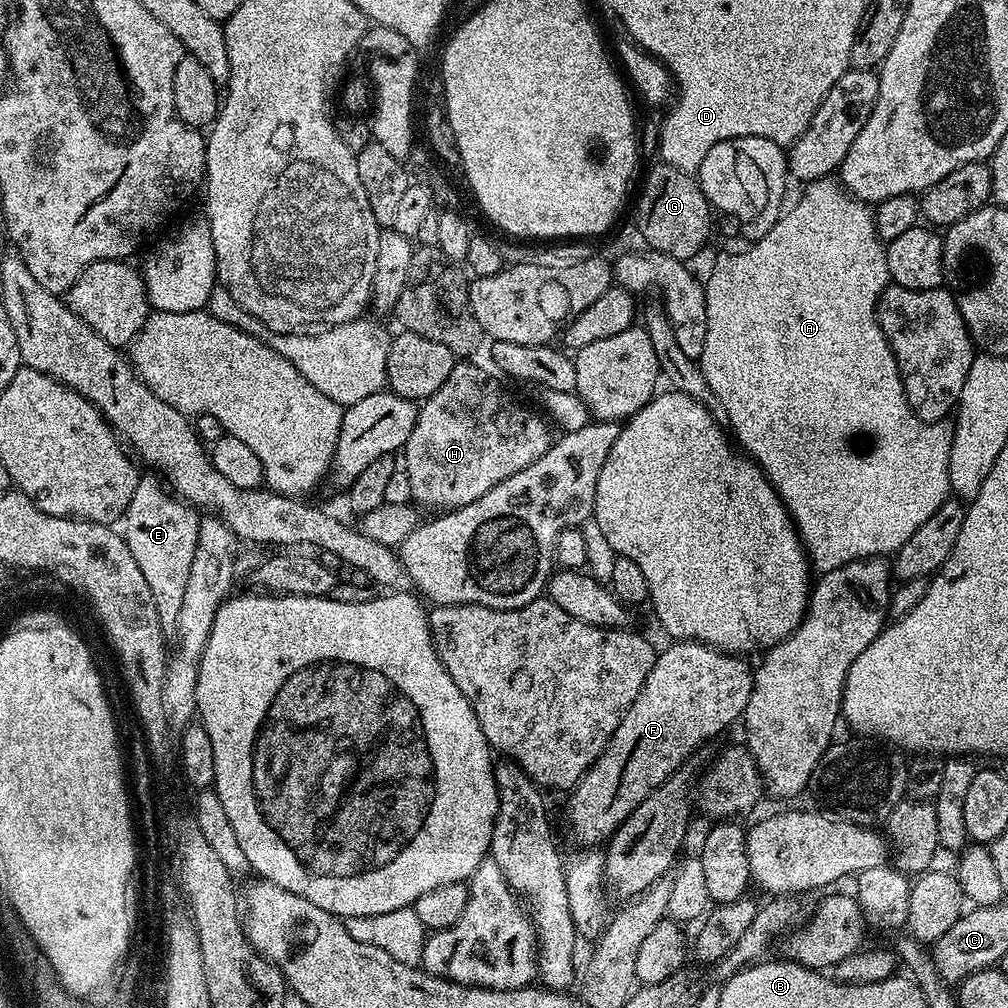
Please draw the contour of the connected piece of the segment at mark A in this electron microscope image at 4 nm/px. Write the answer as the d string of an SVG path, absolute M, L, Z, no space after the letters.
M832 178L811 181L805 188L808 189L801 194L800 201L789 212L787 209L761 240L749 243L748 249L737 256L728 256L725 260L718 261L708 280L706 276L706 346L698 363L714 397L718 398L718 402L726 410L726 424L735 443L755 460L768 481L774 485L787 506L792 521L796 523L796 530L800 533L800 541L804 544L804 551L808 553L811 567L823 574L838 570L838 566L846 566L846 562L865 560L871 556L891 557L906 542L910 542L914 530L918 530L918 526L922 526L922 522L926 522L926 518L930 518L930 514L934 514L934 510L938 510L938 506L949 499L948 471L954 424L948 418L941 420L939 424L927 424L922 422L922 418L918 418L918 414L914 414L904 393L898 362L886 334L882 334L882 326L878 326L876 304L888 287L890 277L884 253L886 244L876 233L873 209L864 201L856 199L843 184Z

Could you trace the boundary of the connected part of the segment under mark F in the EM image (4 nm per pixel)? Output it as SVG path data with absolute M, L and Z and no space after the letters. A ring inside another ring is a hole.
M681 640L679 642L669 643L669 648L659 653L654 662L654 666L650 670L650 674L646 678L646 682L642 686L642 690L638 694L638 698L634 698L634 702L630 706L630 710L626 710L626 714L622 718L622 722L618 722L618 730L614 730L614 734L610 738L610 742L604 747L604 753L597 758L592 764L586 775L577 782L576 787L567 793L568 796L568 828L572 831L574 839L578 840L578 844L582 846L598 846L607 841L615 832L617 826L627 818L635 808L645 800L650 793L658 786L662 786L662 782L666 782L676 772L681 771L685 767L684 764L688 760L691 752L696 752L703 746L707 740L715 738L719 732L724 732L732 723L739 721L743 717L746 710L746 702L750 702L750 690L752 689L753 665L747 664L747 659L741 658L739 655L730 652L719 652L717 648L711 648L708 644L700 644L697 640Z

